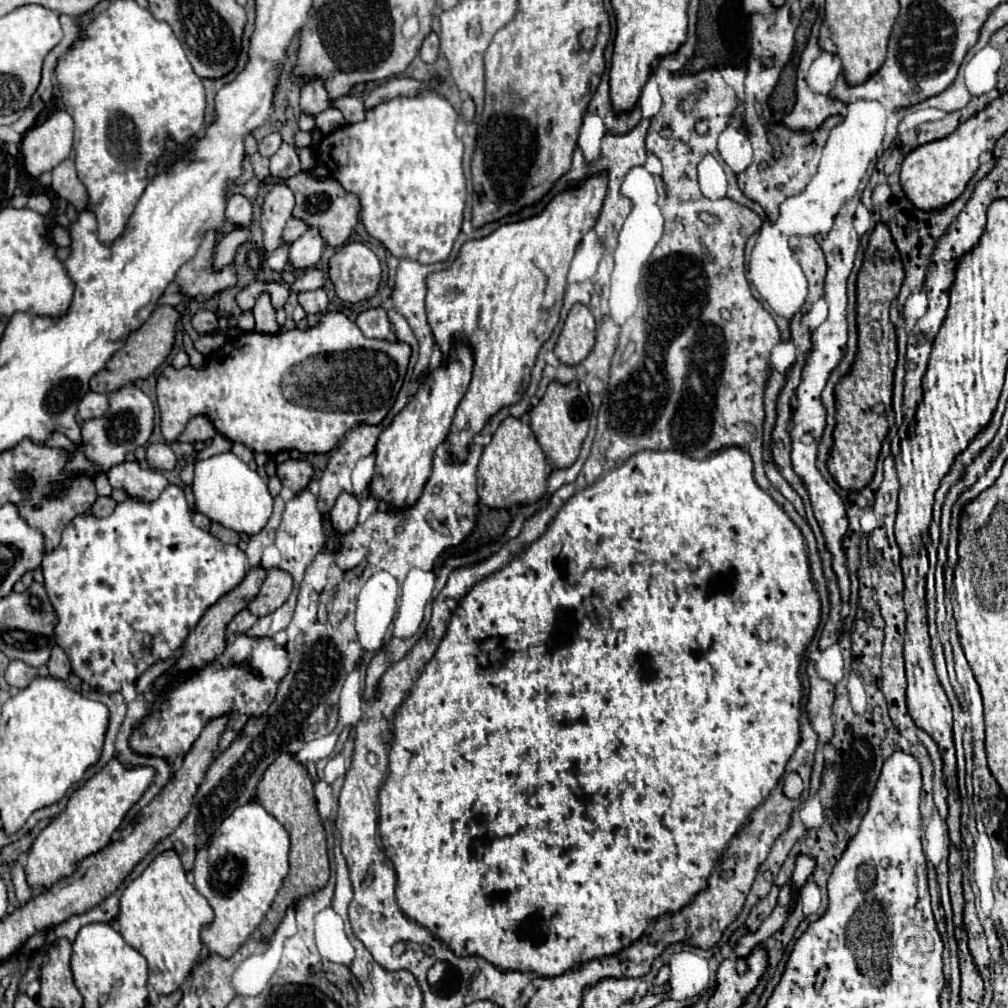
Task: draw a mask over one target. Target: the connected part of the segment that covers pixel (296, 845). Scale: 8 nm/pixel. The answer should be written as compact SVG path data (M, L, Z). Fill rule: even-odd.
M280 753L274 759L274 763L264 771L264 775L258 783L258 801L276 821L282 823L282 827L290 835L290 859L288 859L290 871L284 879L272 907L268 909L264 921L260 923L260 933L264 935L264 939L268 939L276 931L288 905L294 905L300 897L310 895L318 887L326 885L326 881L330 877L330 865L328 865L328 855L326 855L324 827L322 827L318 811L316 811L312 779L310 779L306 767L302 763L298 763L294 755Z

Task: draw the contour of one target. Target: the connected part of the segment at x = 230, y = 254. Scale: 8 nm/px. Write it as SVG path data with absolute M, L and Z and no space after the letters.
M236 229L236 231L228 233L228 235L218 243L218 257L214 259L214 265L216 265L214 269L220 271L220 269L224 269L226 265L230 265L232 259L234 259L236 247L238 247L242 241L246 241L246 239L250 239L250 233L248 233L246 229Z

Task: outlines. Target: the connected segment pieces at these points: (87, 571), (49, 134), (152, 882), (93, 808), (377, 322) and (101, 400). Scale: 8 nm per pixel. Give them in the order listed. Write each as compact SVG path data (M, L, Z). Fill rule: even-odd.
M176 485L166 487L166 491L156 499L156 501L140 501L136 497L128 497L126 501L118 503L118 507L106 515L106 517L94 517L94 515L76 515L64 529L60 545L46 553L42 559L42 573L44 573L44 587L48 591L50 603L58 615L58 623L54 627L56 643L70 655L72 661L72 671L86 681L92 689L100 693L110 693L110 691L120 691L124 683L134 683L150 665L154 665L160 659L168 659L174 655L178 647L182 647L184 639L188 633L196 627L200 617L206 613L208 607L212 607L222 595L232 591L246 575L246 553L238 545L226 545L220 539L212 537L210 531L198 529L188 513L188 503L184 497L184 491Z
M56 111L44 123L30 127L20 143L26 171L32 177L40 177L44 171L52 171L68 159L72 151L72 131L74 123L66 111Z
M174 849L160 853L142 875L128 883L120 897L120 935L146 957L148 969L152 969L148 985L152 985L158 995L170 995L170 991L176 991L176 987L184 983L186 975L198 963L198 953L202 949L200 931L212 919L212 907L188 883L186 871Z
M118 759L106 763L94 777L70 795L66 809L34 839L26 863L28 883L32 887L50 887L58 879L72 875L82 859L106 847L124 815L142 797L154 775L156 771L152 767L124 765Z
M382 307L362 311L358 315L358 319L356 319L356 325L370 339L386 339L390 335L390 331L392 331L390 321L386 319L386 311Z
M86 393L84 399L78 405L78 415L82 419L94 419L94 417L102 417L108 409L108 397L104 393Z

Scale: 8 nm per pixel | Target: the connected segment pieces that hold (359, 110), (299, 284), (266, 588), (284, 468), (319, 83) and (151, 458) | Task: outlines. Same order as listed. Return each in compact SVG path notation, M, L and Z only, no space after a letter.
M354 95L338 97L338 99L330 101L330 105L342 111L346 123L362 121L362 119L364 119L364 113L366 113L366 107L362 107L362 99L360 99L360 97L354 97Z
M306 269L306 273L292 285L292 289L294 291L308 291L308 289L320 289L322 285L324 285L324 281L326 281L326 277L324 277L324 273L322 271L318 271L318 269Z
M268 569L260 593L250 601L248 609L256 617L264 617L276 611L292 593L292 575L282 569Z
M288 459L286 463L280 463L278 471L276 471L282 485L292 489L294 493L306 489L306 485L312 479L312 473L314 473L312 465L308 461L302 461L302 459Z
M320 77L304 79L302 83L302 97L300 97L300 109L308 115L318 115L326 109L330 97L324 87L324 81Z
M152 443L146 449L146 461L156 471L170 471L176 467L176 455L168 443Z

